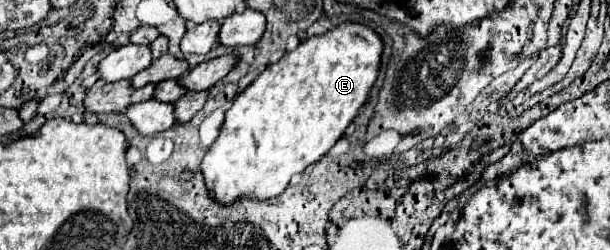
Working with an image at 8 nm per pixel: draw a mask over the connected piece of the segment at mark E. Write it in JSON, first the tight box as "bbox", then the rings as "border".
{"bbox":[201,22,383,204],"border":[[[345,22],[337,28],[303,40],[293,52],[287,52],[275,64],[269,64],[225,112],[225,122],[215,144],[207,150],[201,170],[205,184],[219,204],[231,204],[237,198],[267,200],[279,196],[293,174],[303,172],[307,166],[321,160],[335,142],[345,134],[347,126],[355,120],[357,110],[367,102],[371,88],[379,76],[383,54],[383,40],[365,24]]]}

